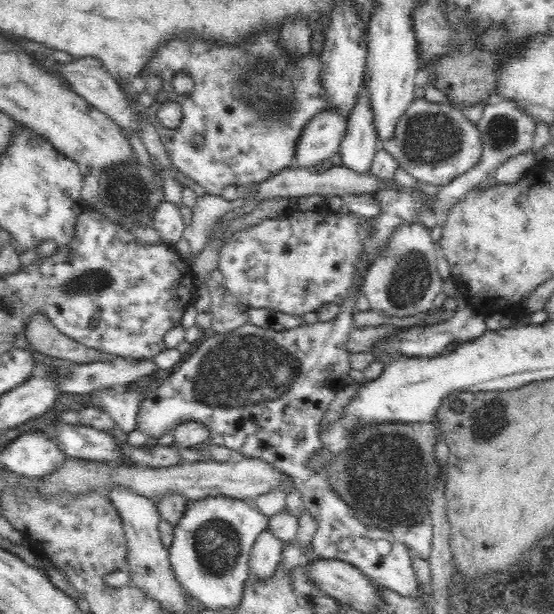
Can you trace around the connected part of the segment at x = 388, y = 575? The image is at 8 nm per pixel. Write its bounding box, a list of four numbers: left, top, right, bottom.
[135,296,417,595]

